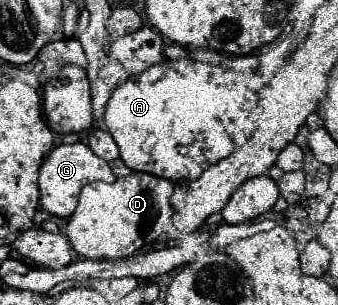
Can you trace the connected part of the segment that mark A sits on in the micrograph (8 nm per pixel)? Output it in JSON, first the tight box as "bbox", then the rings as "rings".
{"bbox":[106,58,258,182],"rings":[[[188,58],[160,60],[146,68],[146,72],[130,74],[130,78],[114,90],[106,108],[106,126],[120,148],[122,162],[130,170],[148,170],[150,174],[180,182],[196,180],[206,168],[230,156],[256,128],[250,114],[258,106],[258,96],[248,90],[246,84],[238,84],[238,80],[238,72],[230,68]]]}

